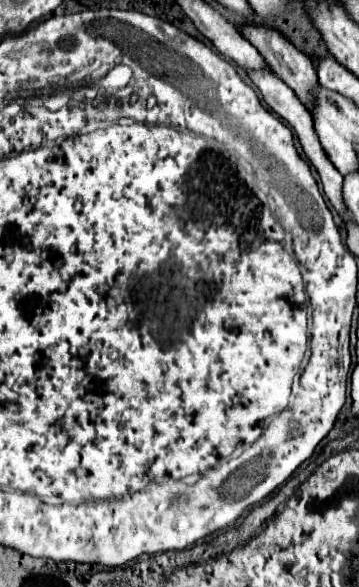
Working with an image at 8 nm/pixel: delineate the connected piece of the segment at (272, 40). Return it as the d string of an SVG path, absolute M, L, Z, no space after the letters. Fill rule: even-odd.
M246 25L242 27L244 35L248 39L252 39L252 45L256 45L256 49L260 49L260 53L264 53L264 59L270 61L272 69L278 73L278 77L296 93L296 97L300 99L300 103L312 111L312 101L316 97L316 85L318 85L318 77L316 77L316 69L312 65L312 61L300 53L290 41L286 41L278 31L274 29L266 29L266 27L256 27L256 25Z

